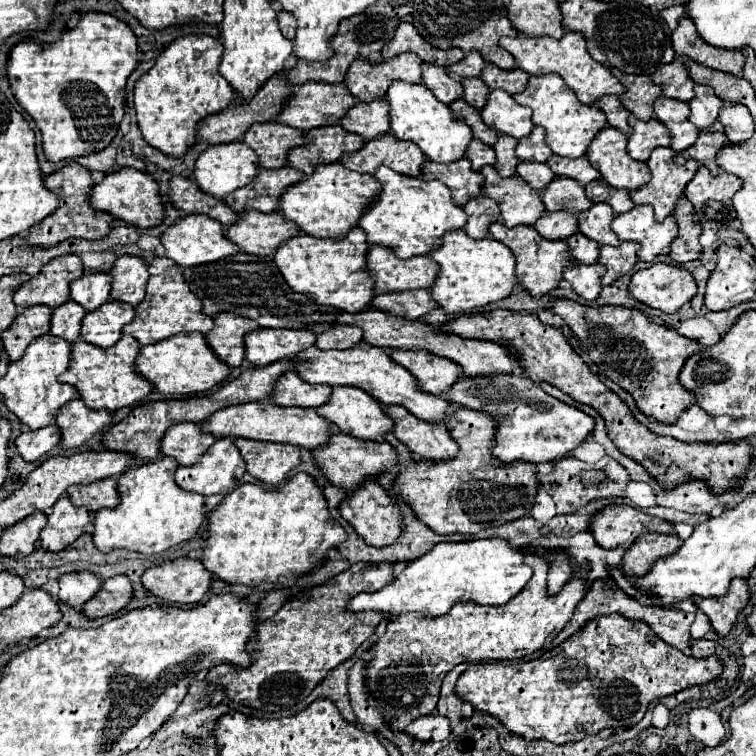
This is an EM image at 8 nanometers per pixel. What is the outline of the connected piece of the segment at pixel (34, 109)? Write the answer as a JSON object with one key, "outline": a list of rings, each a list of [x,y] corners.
{"outline":[[[82,14],[80,24],[74,30],[62,34],[56,44],[20,42],[8,58],[8,80],[18,104],[32,116],[42,132],[44,154],[50,162],[66,158],[88,156],[104,150],[118,132],[118,124],[124,116],[126,80],[138,66],[138,42],[136,34],[126,22],[110,14]]]}

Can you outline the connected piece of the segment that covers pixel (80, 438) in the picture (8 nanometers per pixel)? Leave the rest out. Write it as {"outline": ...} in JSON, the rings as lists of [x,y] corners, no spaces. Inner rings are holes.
{"outline":[[[80,398],[70,400],[58,410],[56,426],[62,432],[60,446],[70,450],[86,440],[90,440],[94,434],[106,430],[112,424],[112,414],[108,410],[90,410]]]}

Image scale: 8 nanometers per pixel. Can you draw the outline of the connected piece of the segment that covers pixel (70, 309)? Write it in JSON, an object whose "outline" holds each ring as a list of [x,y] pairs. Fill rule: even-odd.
{"outline":[[[68,300],[66,304],[58,306],[52,310],[52,320],[50,320],[50,334],[60,336],[68,342],[74,342],[80,336],[80,326],[86,310],[76,304],[74,300]]]}

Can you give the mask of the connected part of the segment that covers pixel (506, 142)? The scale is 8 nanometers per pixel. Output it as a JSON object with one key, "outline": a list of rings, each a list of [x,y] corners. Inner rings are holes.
{"outline":[[[500,134],[498,142],[494,144],[494,152],[496,152],[496,164],[494,164],[494,168],[504,178],[516,176],[516,166],[520,164],[520,158],[516,156],[516,142],[518,140],[512,138],[512,136],[508,136],[508,134]]]}

